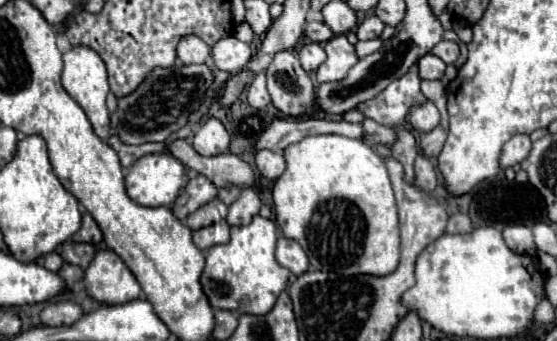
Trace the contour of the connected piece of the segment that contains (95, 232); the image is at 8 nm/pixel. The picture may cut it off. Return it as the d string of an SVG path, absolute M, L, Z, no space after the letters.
M89 212L83 214L83 226L81 226L81 230L79 230L71 240L73 240L73 242L89 242L89 244L99 244L99 242L103 240L99 226L97 226L97 222L91 218Z

